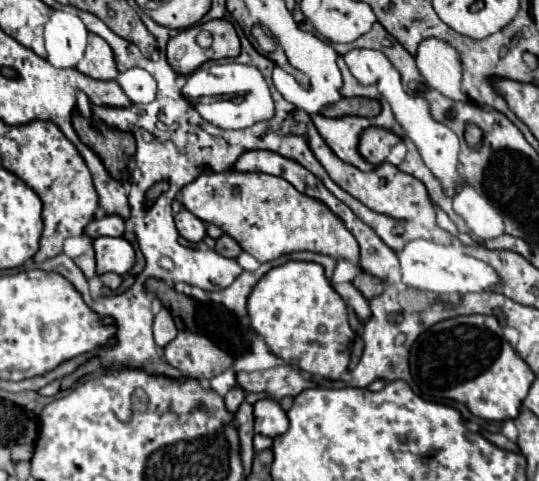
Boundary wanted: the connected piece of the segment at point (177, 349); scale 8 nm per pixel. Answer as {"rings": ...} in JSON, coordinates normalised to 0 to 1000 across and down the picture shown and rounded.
{"rings":[[[332,690],[328,703],[306,719],[302,744],[340,782],[362,790],[395,786],[432,757],[432,744],[421,732],[388,703],[358,690]]]}

